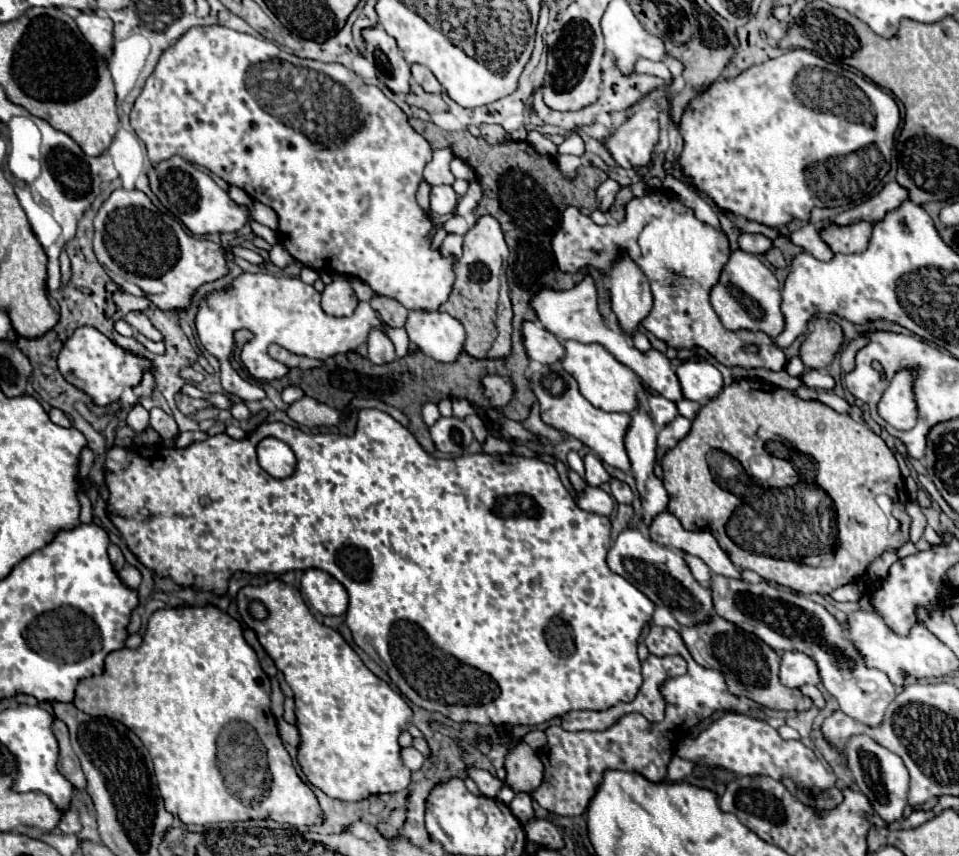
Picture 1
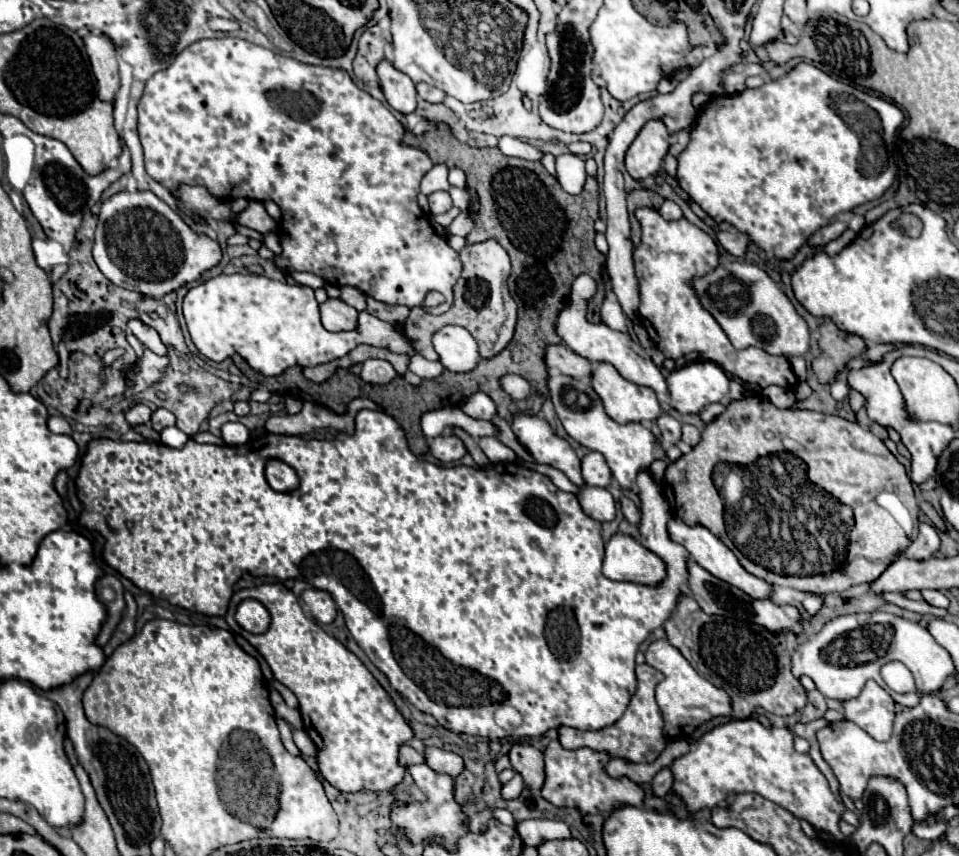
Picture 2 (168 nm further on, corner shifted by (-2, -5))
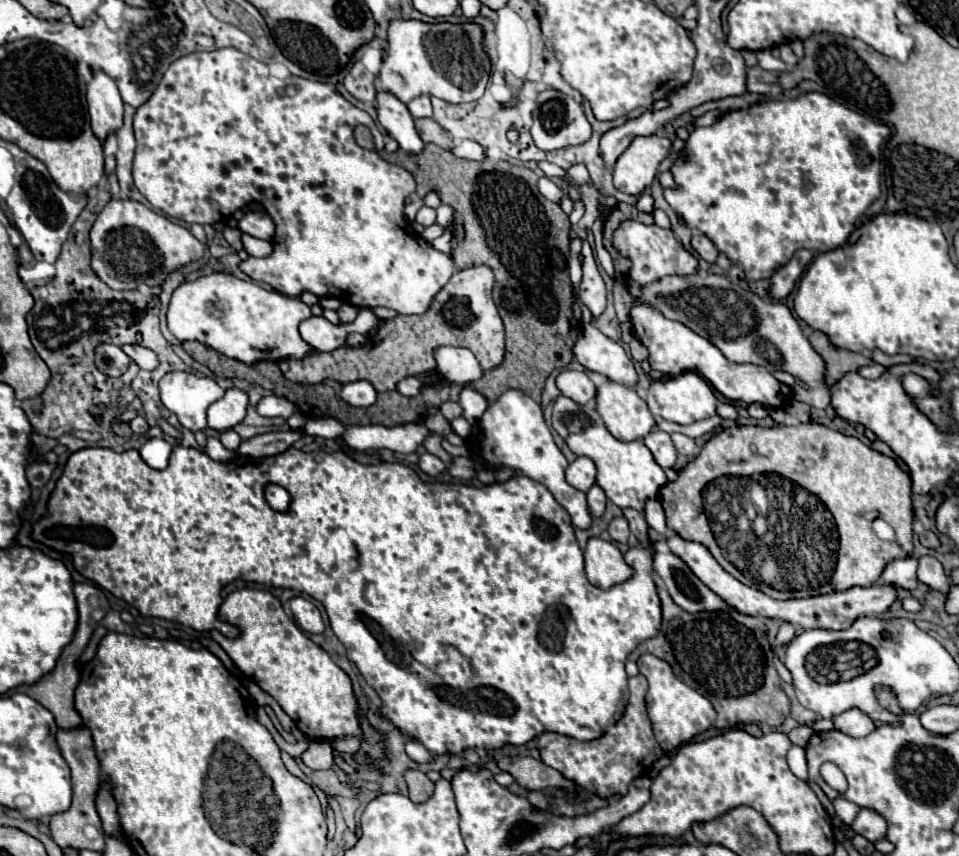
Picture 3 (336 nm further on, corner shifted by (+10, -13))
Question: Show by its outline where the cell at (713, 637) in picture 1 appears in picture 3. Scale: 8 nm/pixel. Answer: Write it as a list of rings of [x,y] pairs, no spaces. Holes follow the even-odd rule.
[[[655,576],[657,592],[661,598],[661,608],[663,608],[663,624],[661,624],[661,634],[653,640],[649,640],[649,652],[667,660],[679,680],[683,680],[687,686],[697,690],[699,694],[707,696],[709,702],[717,710],[717,720],[715,726],[729,730],[739,724],[751,724],[751,722],[765,722],[771,728],[779,728],[783,720],[789,714],[789,698],[785,696],[781,684],[781,678],[775,670],[773,664],[773,650],[767,640],[767,626],[753,616],[739,614],[737,610],[725,610],[725,612],[699,612],[699,614],[689,614],[681,610],[673,598],[667,594],[667,588],[663,586],[663,580]]]

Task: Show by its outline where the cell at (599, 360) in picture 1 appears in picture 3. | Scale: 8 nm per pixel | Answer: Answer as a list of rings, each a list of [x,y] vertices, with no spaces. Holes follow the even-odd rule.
[[[611,380],[597,388],[595,410],[605,422],[605,428],[623,442],[641,440],[655,428],[645,400],[639,398],[633,388]]]

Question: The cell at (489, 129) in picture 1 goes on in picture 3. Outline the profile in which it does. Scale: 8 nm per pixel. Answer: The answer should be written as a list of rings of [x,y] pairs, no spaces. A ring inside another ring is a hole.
[[[417,118],[415,128],[417,128],[423,142],[433,142],[443,150],[453,150],[455,148],[455,144],[453,144],[451,136],[447,134],[447,130],[443,130],[433,118]]]

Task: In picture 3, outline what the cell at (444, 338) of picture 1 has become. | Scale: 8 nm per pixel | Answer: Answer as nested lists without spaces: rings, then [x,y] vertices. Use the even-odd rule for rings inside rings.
[[[439,346],[435,348],[435,360],[437,360],[437,374],[447,382],[469,384],[481,378],[483,374],[477,358],[467,348]]]

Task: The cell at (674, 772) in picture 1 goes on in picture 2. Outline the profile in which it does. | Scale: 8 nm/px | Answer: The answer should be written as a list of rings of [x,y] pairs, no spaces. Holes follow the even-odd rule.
[[[663,768],[659,770],[653,780],[651,780],[651,786],[653,786],[653,794],[655,796],[665,796],[669,790],[671,790],[671,784],[673,784],[673,774],[669,768]]]

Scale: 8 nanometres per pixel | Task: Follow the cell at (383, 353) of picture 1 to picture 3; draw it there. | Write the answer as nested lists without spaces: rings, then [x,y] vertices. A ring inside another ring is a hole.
[[[355,380],[343,386],[341,398],[351,406],[371,406],[377,398],[377,392],[369,380]]]

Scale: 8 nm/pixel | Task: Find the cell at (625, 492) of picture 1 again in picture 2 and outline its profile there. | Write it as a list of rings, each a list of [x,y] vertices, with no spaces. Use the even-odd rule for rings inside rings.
[[[621,498],[621,512],[623,512],[623,516],[625,516],[625,520],[627,520],[629,524],[633,524],[633,526],[639,524],[639,520],[641,520],[639,508],[637,508],[629,498]]]

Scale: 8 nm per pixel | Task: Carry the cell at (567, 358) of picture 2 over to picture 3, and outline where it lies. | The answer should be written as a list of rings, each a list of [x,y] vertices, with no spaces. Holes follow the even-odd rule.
[[[565,370],[557,376],[557,388],[563,396],[579,402],[579,404],[591,404],[595,398],[595,386],[587,378],[585,372]]]

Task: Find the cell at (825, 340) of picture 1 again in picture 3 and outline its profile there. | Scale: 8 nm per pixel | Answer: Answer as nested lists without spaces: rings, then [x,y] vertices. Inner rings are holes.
[[[817,330],[809,336],[809,342],[815,348],[815,352],[825,360],[825,384],[827,386],[833,386],[845,374],[857,372],[861,366],[873,362],[869,356],[831,346],[827,336]]]

